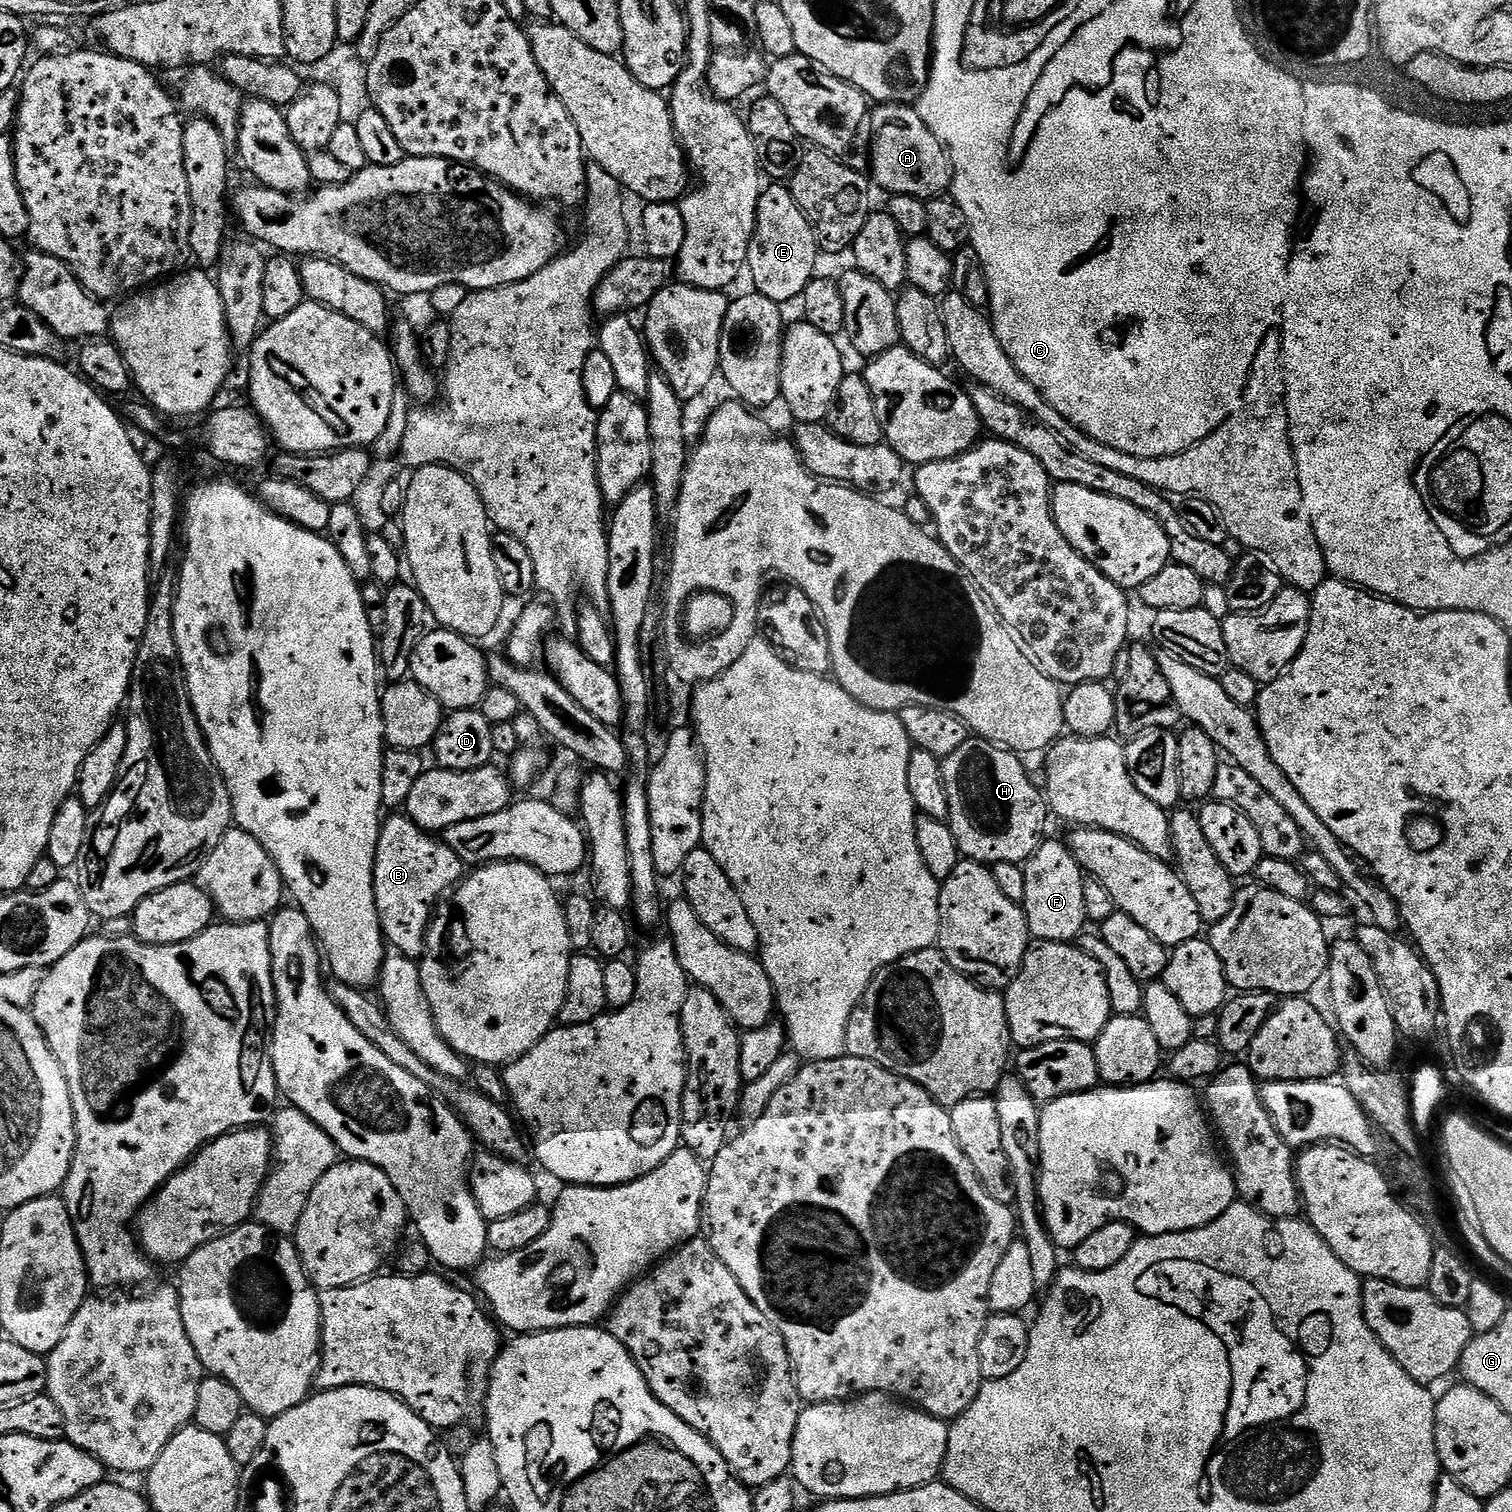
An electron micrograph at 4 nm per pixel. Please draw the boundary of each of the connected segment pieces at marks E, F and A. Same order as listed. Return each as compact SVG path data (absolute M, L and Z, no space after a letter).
M772 182L761 191L756 225L748 251L747 275L752 275L751 287L774 303L787 306L791 300L799 301L806 286L817 275L816 259L822 249L816 243L816 232L804 211L792 196L791 187Z
M1045 838L1022 865L1026 878L1026 898L1022 901L1029 933L1036 940L1071 944L1089 923L1086 914L1084 881L1086 873L1063 839Z
M884 104L873 109L870 124L876 127L872 146L873 179L892 194L908 193L928 201L943 195L952 182L952 167L941 140L922 121L911 105Z

